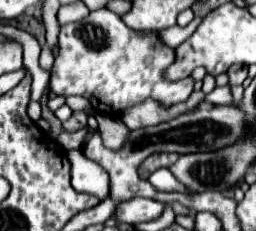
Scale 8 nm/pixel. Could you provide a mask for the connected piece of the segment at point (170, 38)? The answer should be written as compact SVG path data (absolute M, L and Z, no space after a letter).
M196 17L189 23L186 27L180 27L175 25L173 27L164 29L159 32L159 36L166 45L175 49L180 45L180 43L184 42L194 31L197 29L198 25L202 22L202 17Z

